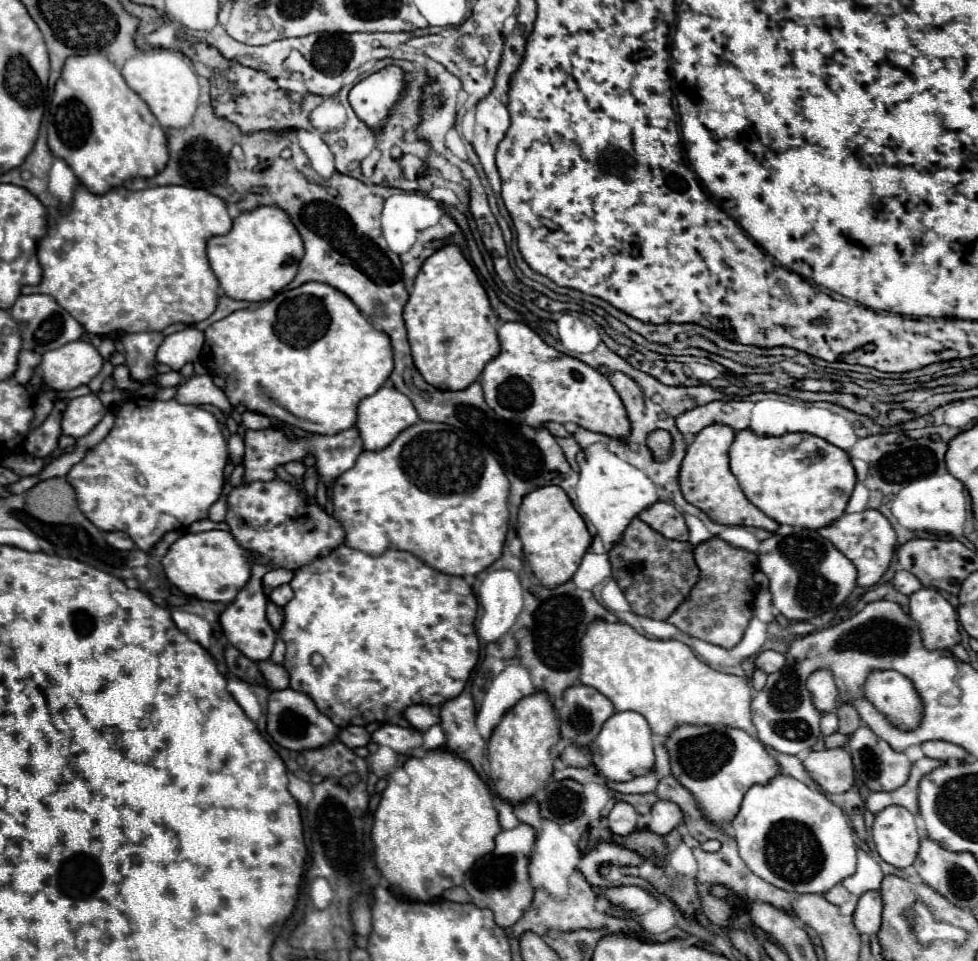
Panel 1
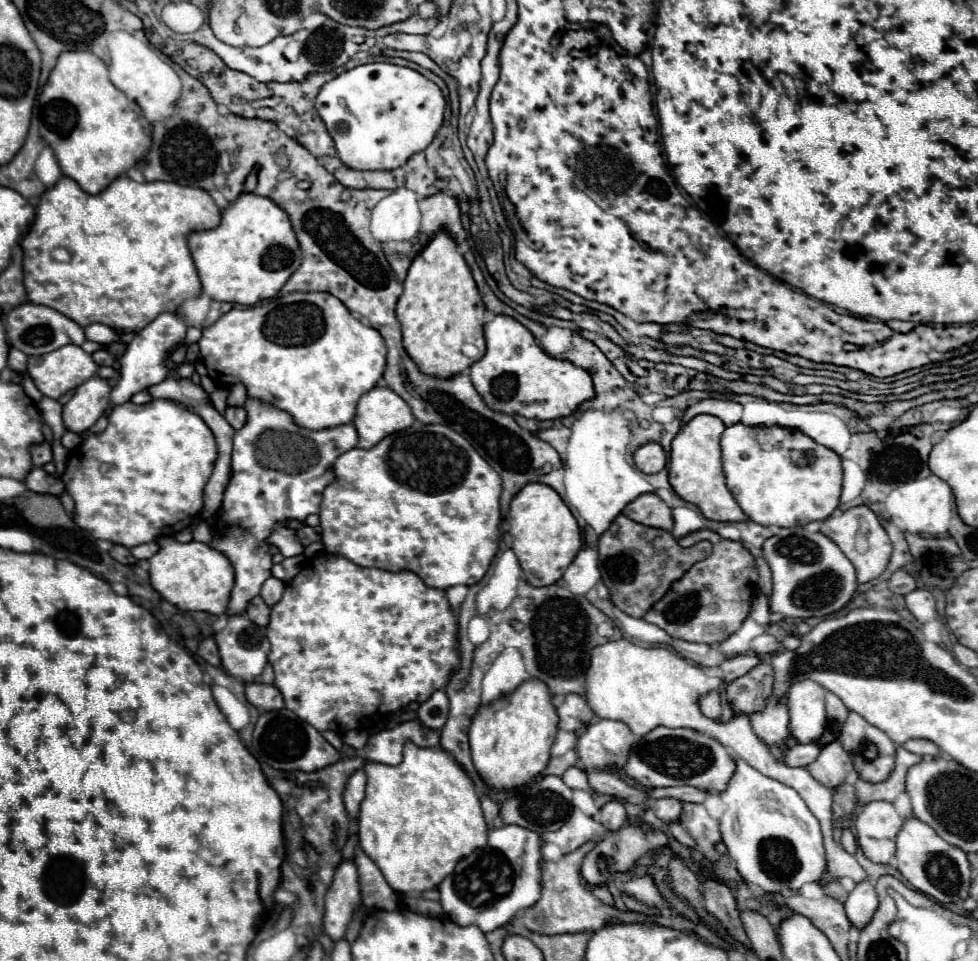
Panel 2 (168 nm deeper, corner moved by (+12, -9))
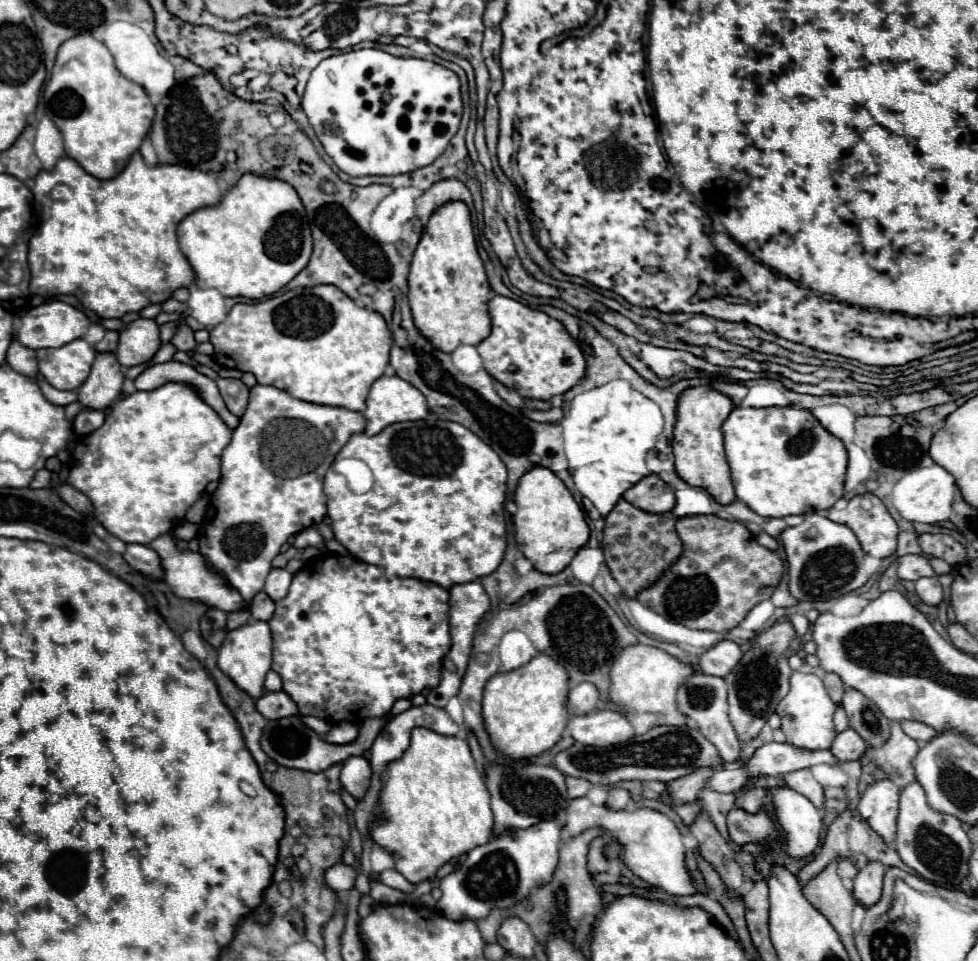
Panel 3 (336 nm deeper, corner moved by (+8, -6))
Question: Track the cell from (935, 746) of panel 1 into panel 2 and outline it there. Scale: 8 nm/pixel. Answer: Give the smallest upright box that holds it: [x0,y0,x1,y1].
[904,739,940,757]

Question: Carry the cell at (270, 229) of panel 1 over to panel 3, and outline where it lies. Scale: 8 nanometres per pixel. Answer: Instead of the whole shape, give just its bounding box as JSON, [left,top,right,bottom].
[178,174,312,300]

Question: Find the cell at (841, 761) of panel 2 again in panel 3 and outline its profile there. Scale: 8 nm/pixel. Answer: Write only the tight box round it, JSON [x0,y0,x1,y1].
[832,728,866,762]

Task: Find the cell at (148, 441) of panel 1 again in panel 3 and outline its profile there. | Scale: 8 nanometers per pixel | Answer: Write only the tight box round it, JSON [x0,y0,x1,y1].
[68,382,232,544]

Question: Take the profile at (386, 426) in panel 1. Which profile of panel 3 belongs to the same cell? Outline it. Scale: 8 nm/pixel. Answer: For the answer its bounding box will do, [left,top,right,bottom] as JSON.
[366,376,428,436]

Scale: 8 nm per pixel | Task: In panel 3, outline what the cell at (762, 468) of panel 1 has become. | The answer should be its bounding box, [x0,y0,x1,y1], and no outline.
[722,406,846,518]

